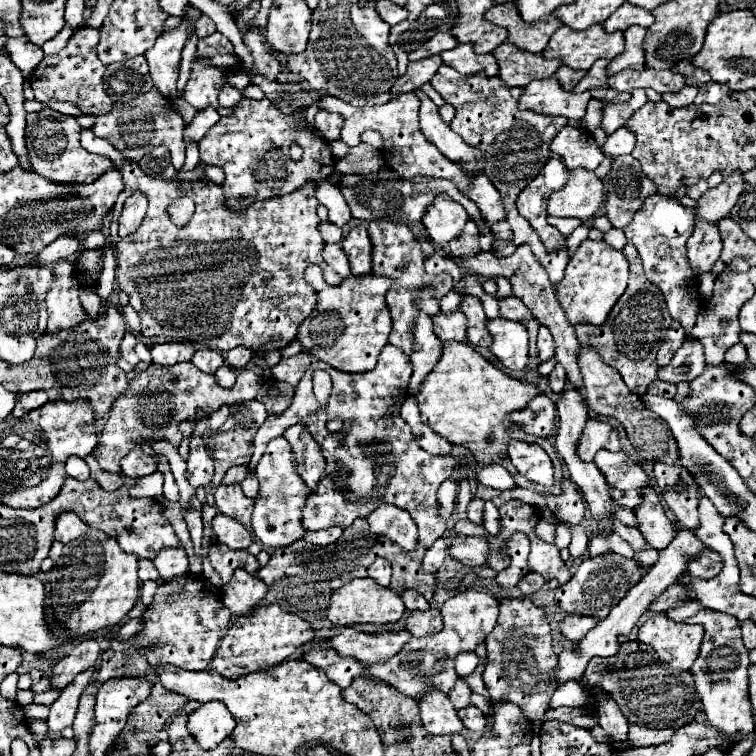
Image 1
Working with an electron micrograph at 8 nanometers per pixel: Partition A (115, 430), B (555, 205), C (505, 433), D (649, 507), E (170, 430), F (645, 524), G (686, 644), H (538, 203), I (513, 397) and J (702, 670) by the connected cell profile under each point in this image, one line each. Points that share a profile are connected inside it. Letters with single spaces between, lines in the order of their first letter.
A E
B
C I
D F
G
H
J

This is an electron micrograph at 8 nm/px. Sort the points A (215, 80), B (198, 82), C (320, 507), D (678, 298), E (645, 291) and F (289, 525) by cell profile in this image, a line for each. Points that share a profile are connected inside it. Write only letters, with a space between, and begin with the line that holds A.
A B
C
D
E
F

